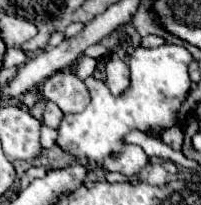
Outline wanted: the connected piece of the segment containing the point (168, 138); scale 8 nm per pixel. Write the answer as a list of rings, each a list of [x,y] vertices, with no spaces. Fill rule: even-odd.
[[[171,127],[171,129],[165,129],[161,133],[161,141],[169,147],[173,147],[175,151],[181,151],[181,145],[183,145],[183,133],[179,127]]]

